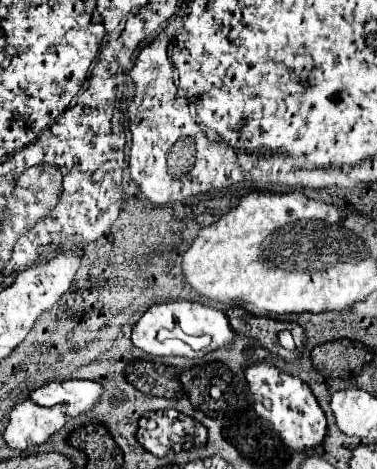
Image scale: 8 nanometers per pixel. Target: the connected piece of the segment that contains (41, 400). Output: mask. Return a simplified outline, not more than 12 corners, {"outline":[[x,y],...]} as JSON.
{"outline":[[94,380],[48,382],[30,394],[40,406],[66,402],[66,414],[90,412],[104,394]]}

